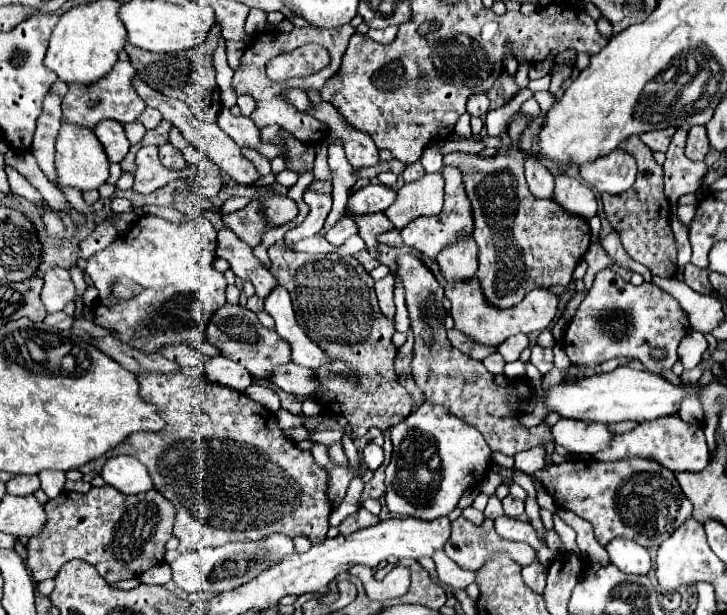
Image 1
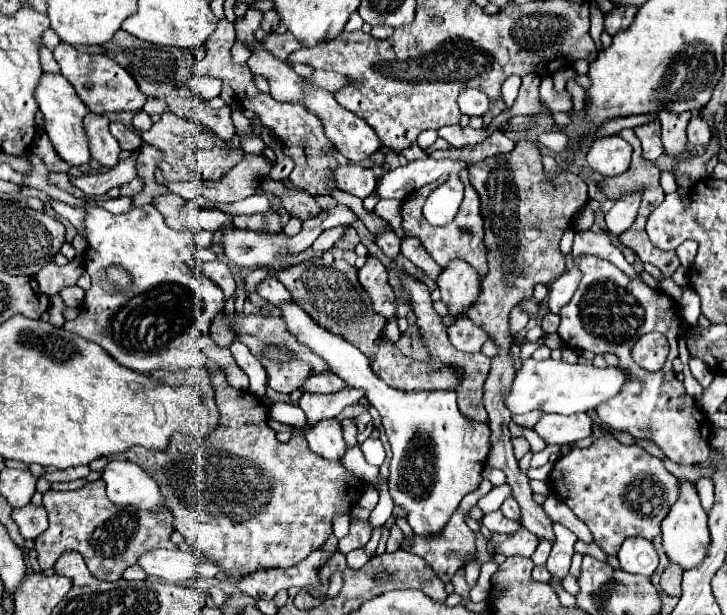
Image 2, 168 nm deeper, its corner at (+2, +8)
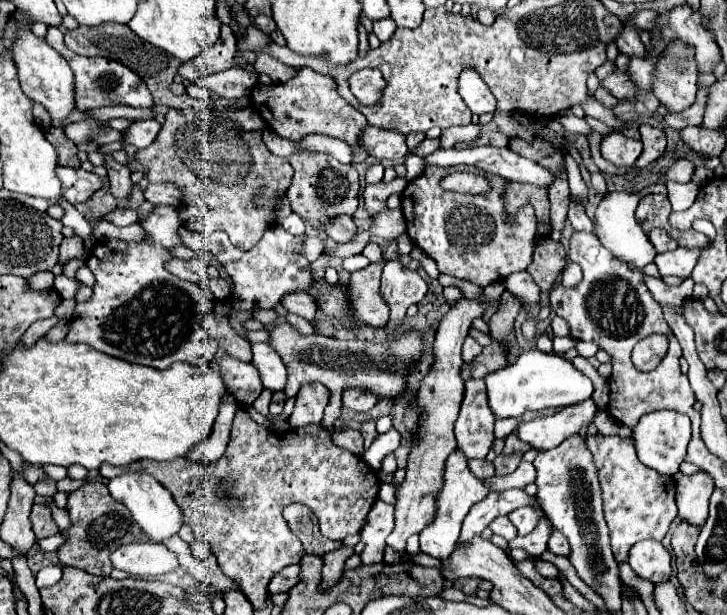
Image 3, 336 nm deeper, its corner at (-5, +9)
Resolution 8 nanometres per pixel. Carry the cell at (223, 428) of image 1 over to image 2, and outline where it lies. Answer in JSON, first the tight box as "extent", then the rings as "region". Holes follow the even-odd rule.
{"extent":[88,370,365,580],"region":[[[215,370],[211,374],[211,384],[215,388],[215,400],[219,406],[219,426],[209,434],[203,444],[197,444],[191,436],[177,434],[167,450],[149,452],[135,446],[125,454],[105,456],[89,464],[91,470],[88,482],[101,479],[101,470],[113,458],[137,462],[161,488],[167,498],[167,508],[173,514],[173,528],[183,534],[185,542],[215,562],[223,574],[241,580],[257,570],[269,568],[291,568],[333,534],[333,516],[357,504],[365,490],[365,482],[351,474],[341,460],[325,460],[311,452],[305,436],[291,436],[289,442],[279,442],[275,432],[267,426],[267,408],[263,402],[253,398],[249,392],[235,390],[225,382],[225,374]]]}

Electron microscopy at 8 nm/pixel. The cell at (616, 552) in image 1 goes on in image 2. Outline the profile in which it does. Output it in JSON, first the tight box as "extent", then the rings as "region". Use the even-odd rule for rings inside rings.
{"extent":[617,538,659,578],"region":[[[627,538],[617,554],[621,570],[627,570],[631,574],[643,574],[651,578],[651,574],[659,566],[659,556],[655,546],[645,538]]]}

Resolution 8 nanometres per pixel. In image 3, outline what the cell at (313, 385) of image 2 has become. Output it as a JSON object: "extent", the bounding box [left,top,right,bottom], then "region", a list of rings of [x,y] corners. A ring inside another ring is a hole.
{"extent":[342,389,378,413],"region":[[[346,389],[342,395],[342,405],[350,411],[358,411],[358,413],[366,413],[374,407],[374,403],[378,401],[376,395],[368,393],[366,389]]]}

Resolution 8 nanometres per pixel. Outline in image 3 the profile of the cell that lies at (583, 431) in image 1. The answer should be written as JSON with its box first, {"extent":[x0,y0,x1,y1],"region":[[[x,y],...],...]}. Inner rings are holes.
{"extent":[518,399,598,449],"region":[[[592,399],[582,401],[572,407],[564,407],[554,415],[546,415],[528,423],[518,425],[518,437],[530,443],[534,449],[554,449],[572,435],[578,435],[582,427],[588,427],[598,409]]]}

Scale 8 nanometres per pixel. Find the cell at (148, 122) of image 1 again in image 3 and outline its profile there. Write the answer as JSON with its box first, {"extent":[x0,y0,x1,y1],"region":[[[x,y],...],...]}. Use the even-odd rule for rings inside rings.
{"extent":[124,119,160,149],"region":[[[146,119],[146,121],[134,121],[126,131],[124,131],[124,141],[132,143],[138,149],[148,147],[160,131],[160,123],[156,119]]]}

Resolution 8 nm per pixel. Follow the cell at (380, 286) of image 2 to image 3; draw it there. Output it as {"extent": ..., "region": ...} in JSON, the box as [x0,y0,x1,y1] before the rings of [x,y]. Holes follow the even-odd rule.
{"extent":[348,259,388,327],"region":[[[384,259],[378,263],[370,263],[366,269],[360,269],[350,275],[348,291],[350,291],[350,307],[354,317],[370,327],[384,327],[388,323],[388,305],[380,297],[380,269],[384,267]]]}

